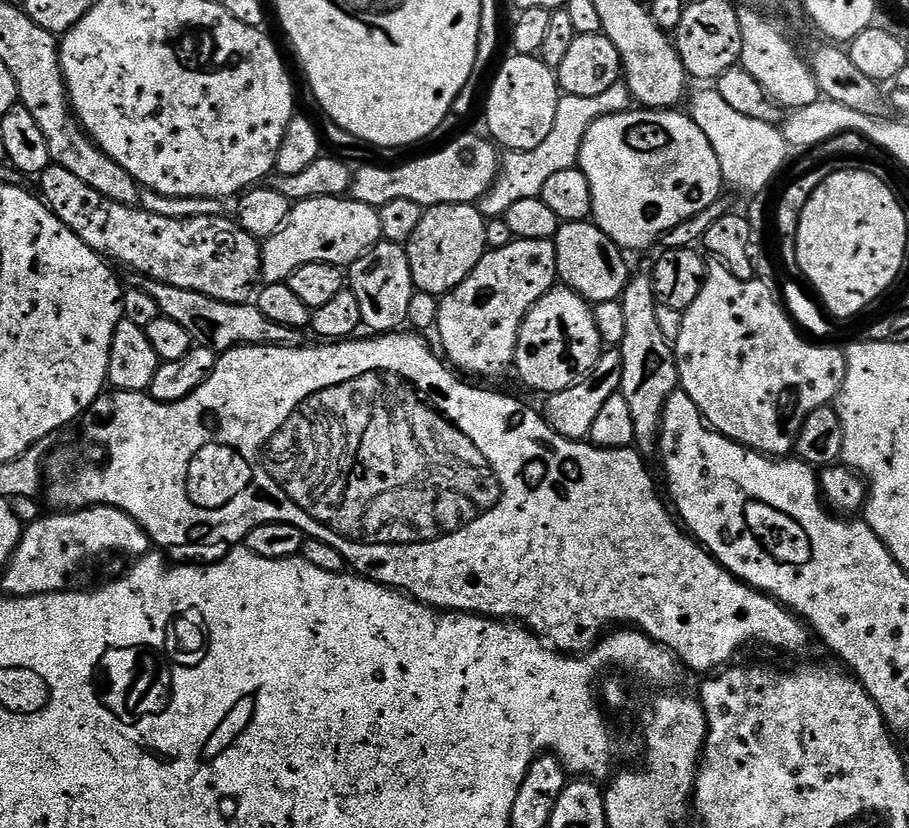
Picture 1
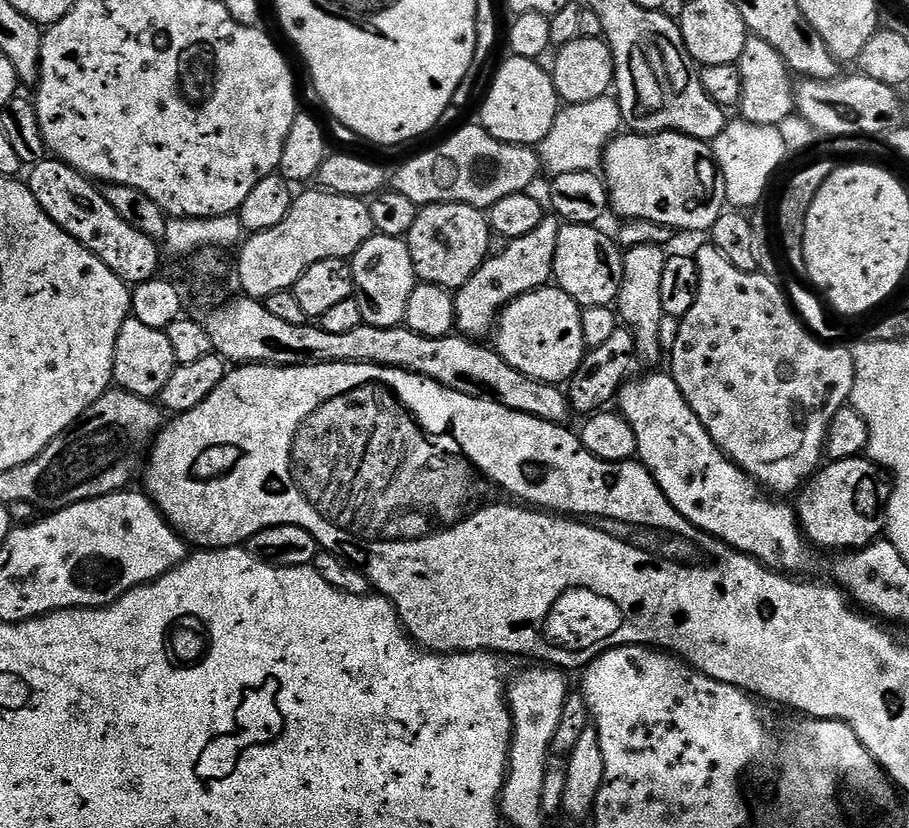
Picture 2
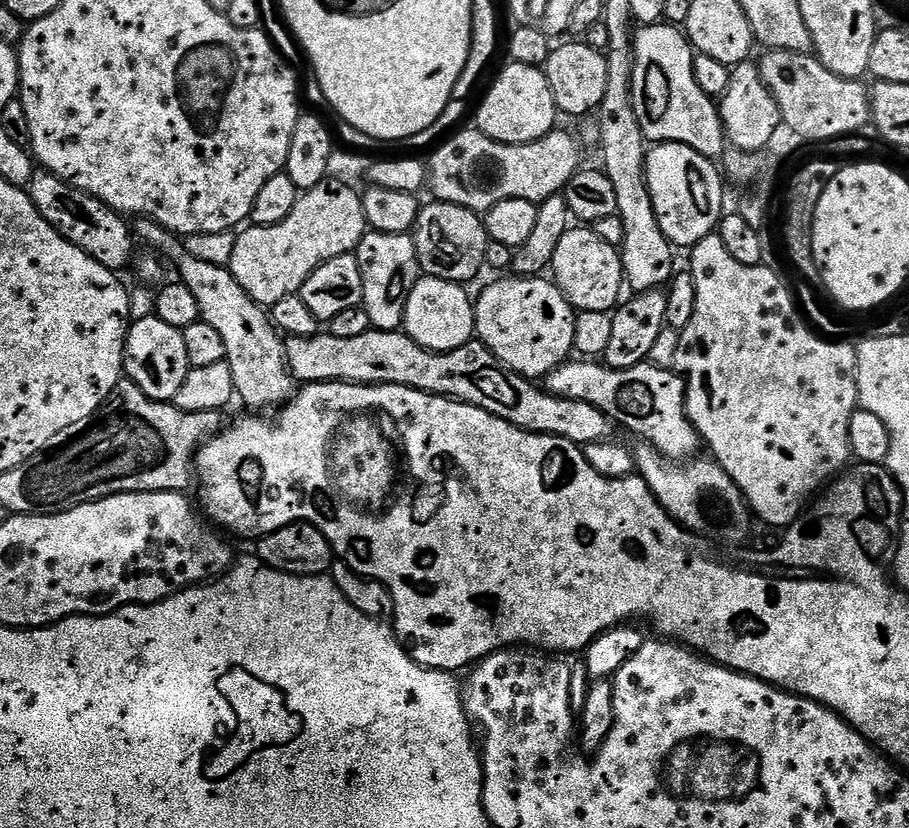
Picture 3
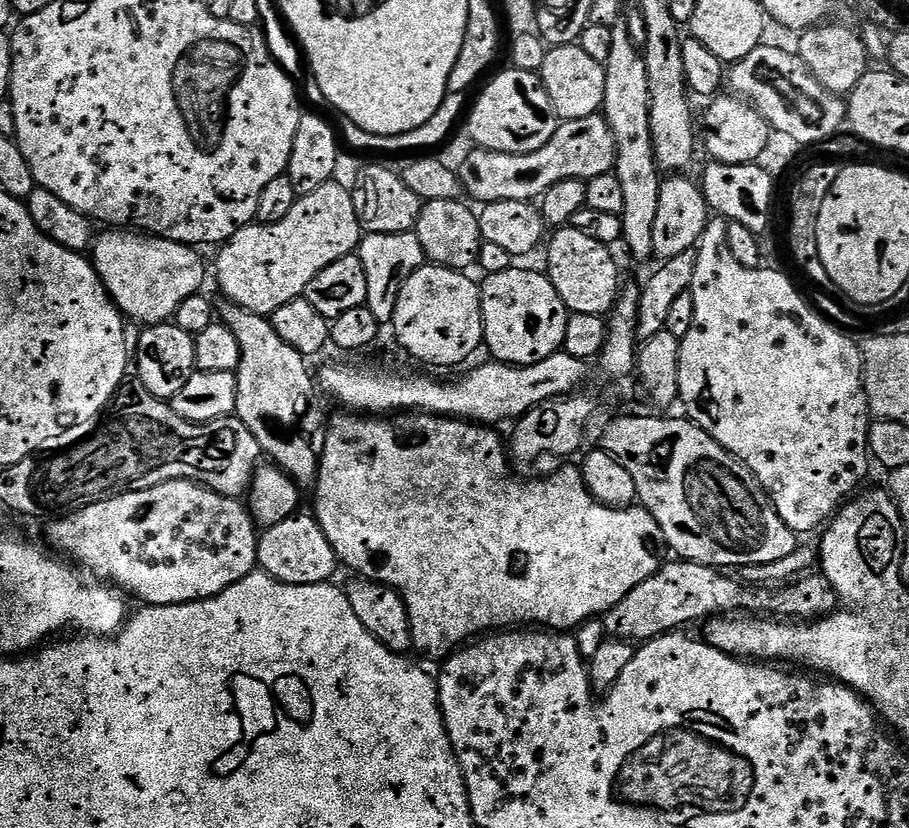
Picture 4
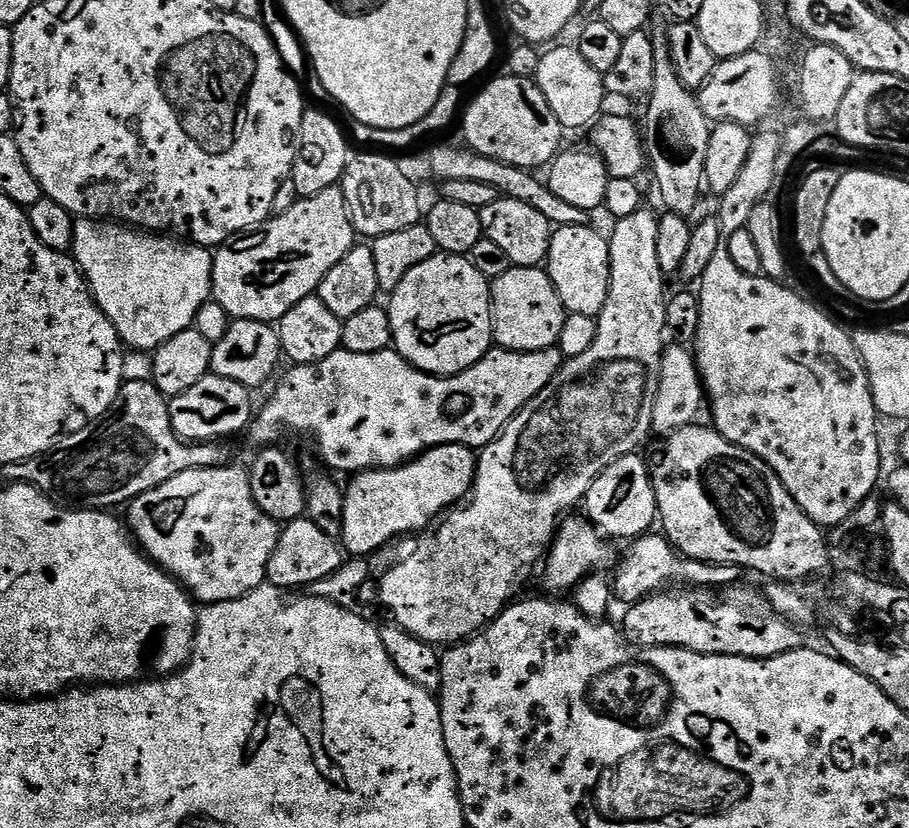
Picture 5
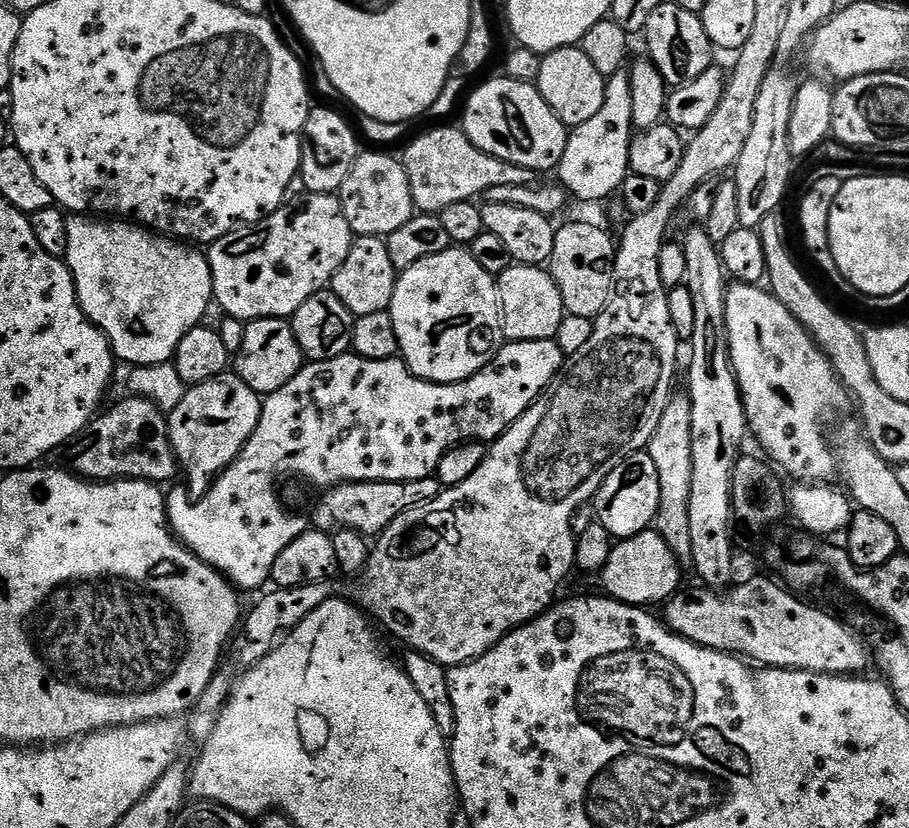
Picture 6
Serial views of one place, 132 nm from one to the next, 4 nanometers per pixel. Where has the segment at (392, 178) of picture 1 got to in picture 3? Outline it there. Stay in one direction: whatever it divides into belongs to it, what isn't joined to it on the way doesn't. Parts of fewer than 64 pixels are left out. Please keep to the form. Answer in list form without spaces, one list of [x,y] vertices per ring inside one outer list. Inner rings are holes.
[[[475,127],[466,128],[453,134],[442,147],[431,153],[427,161],[430,192],[432,188],[433,194],[436,195],[433,197],[437,201],[457,204],[481,214],[489,212],[498,202],[506,198],[522,198],[526,202],[539,206],[546,198],[561,195],[570,178],[574,178],[574,174],[581,171],[580,144],[568,132],[553,130],[547,132],[541,140],[535,140],[529,144],[503,144],[490,139],[487,134]]]

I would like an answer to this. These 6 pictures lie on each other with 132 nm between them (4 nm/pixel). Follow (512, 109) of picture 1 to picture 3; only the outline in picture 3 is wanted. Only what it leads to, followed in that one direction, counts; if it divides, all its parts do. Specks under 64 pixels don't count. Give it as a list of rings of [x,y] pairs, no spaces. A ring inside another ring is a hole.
[[[509,63],[507,67],[501,70],[500,77],[485,94],[476,112],[475,123],[479,131],[503,144],[529,144],[541,140],[547,132],[557,127],[558,109],[548,85],[548,77],[540,68],[531,68],[525,64]]]

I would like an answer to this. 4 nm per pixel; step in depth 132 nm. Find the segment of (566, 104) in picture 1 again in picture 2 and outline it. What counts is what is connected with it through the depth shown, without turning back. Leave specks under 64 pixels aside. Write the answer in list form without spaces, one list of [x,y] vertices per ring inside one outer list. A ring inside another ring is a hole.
[[[609,94],[602,98],[594,98],[594,102],[582,102],[561,107],[554,118],[554,126],[550,126],[550,134],[546,134],[546,138],[538,145],[543,171],[549,172],[549,177],[552,178],[575,172],[599,173],[604,162],[604,151],[616,139],[621,128],[620,104],[615,95]]]

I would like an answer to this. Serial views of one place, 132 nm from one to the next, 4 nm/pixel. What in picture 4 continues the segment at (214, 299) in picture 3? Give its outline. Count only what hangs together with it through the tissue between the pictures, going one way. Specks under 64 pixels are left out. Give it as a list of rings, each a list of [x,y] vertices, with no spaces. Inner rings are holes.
[[[224,302],[218,308],[219,319],[234,336],[238,338],[238,344],[242,350],[240,367],[236,369],[236,381],[238,382],[238,402],[236,403],[235,415],[258,438],[258,446],[265,457],[268,456],[273,465],[283,468],[288,476],[296,481],[297,485],[309,486],[317,483],[320,474],[320,456],[324,453],[324,438],[326,431],[325,421],[320,421],[320,416],[312,412],[312,384],[314,388],[314,372],[308,369],[309,361],[294,346],[289,346],[278,338],[278,330],[274,330],[271,319],[259,316],[245,308],[239,308],[234,303]]]

